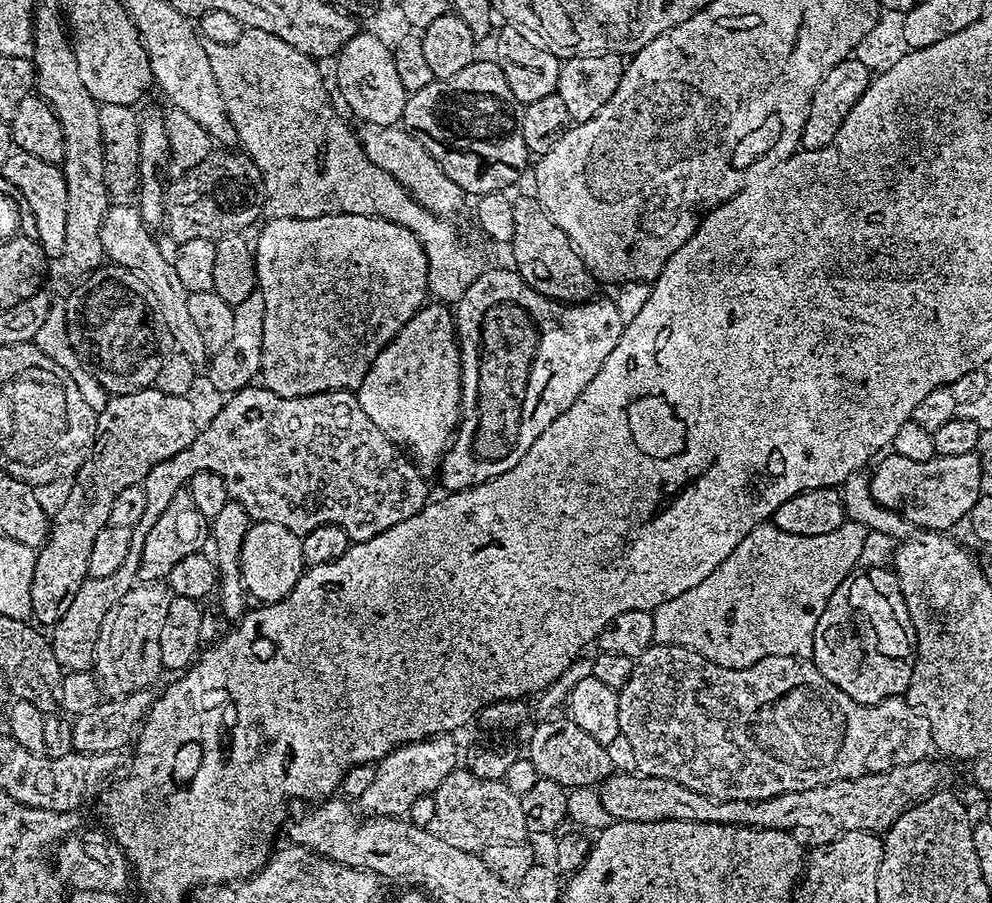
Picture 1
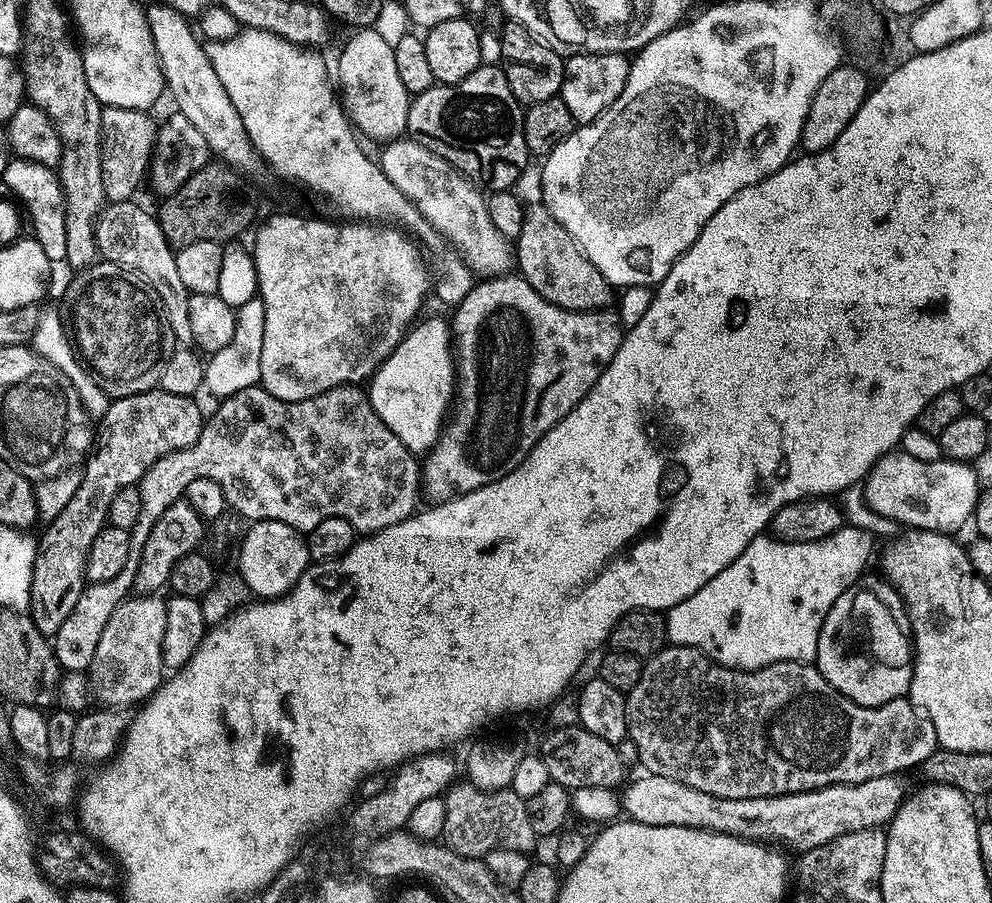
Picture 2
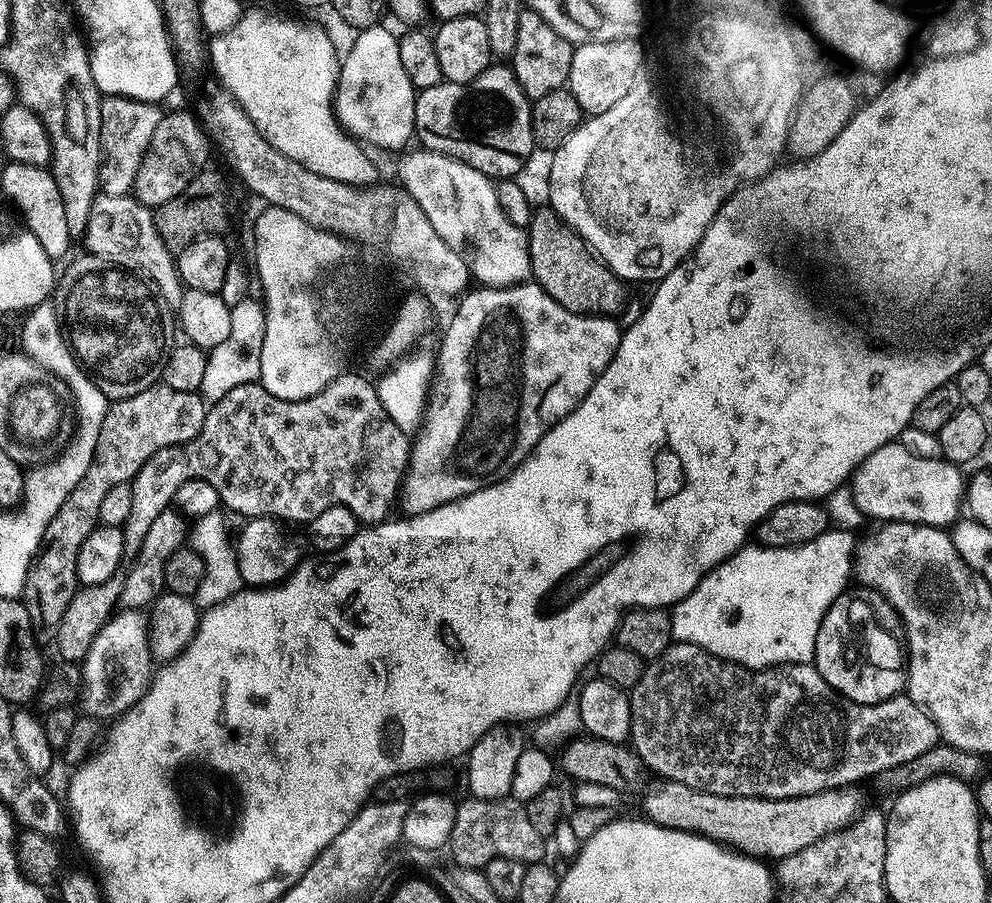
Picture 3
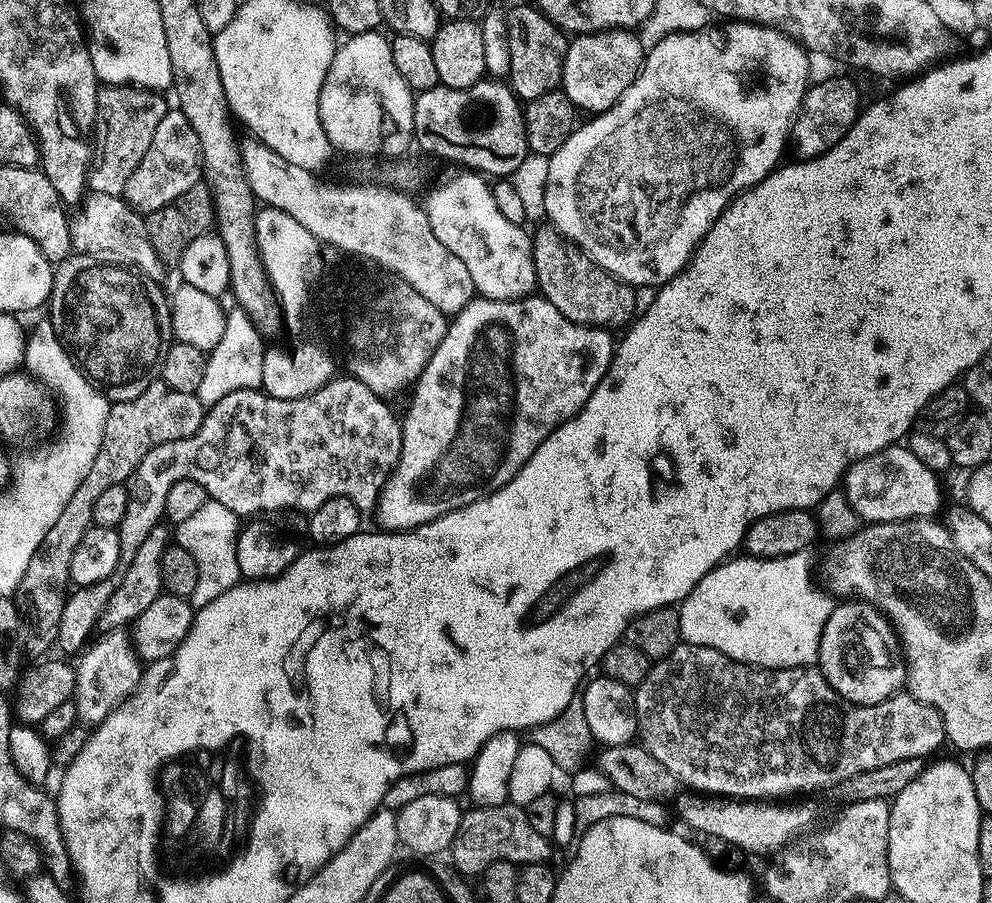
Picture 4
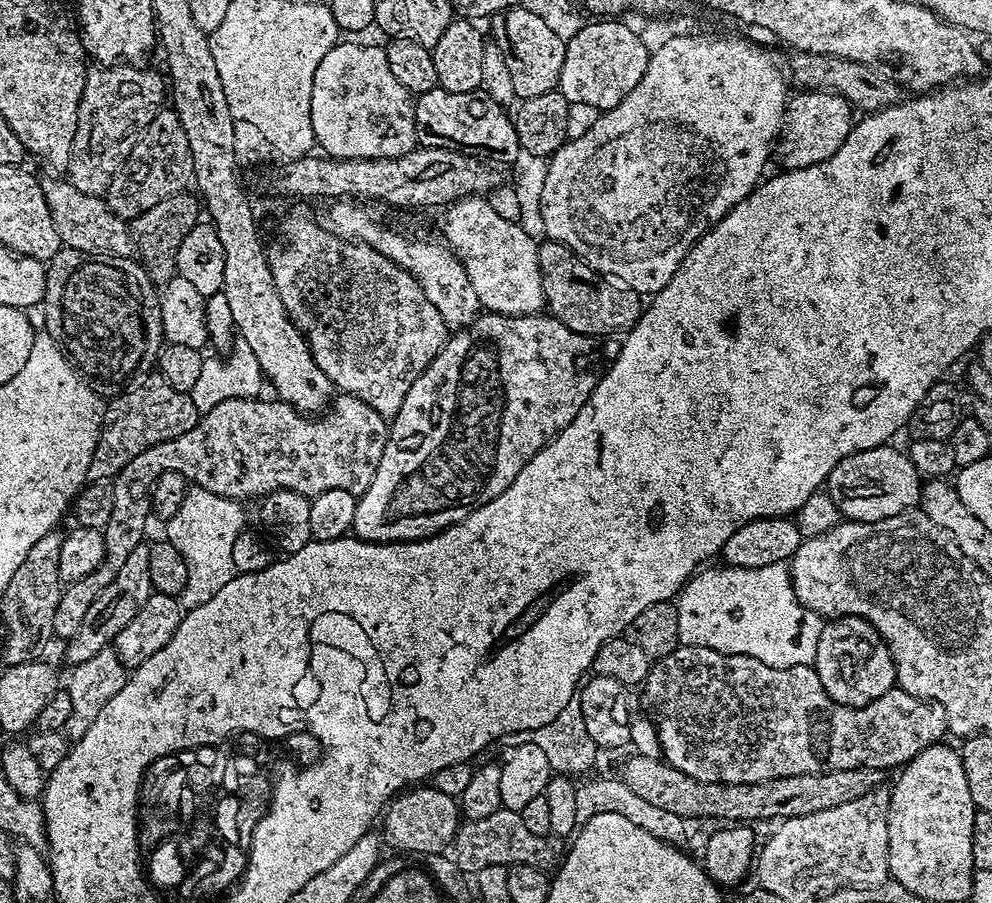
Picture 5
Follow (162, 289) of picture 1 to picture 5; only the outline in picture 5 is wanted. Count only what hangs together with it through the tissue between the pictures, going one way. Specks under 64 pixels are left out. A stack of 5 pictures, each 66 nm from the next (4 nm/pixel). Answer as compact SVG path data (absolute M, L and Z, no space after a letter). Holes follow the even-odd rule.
M48 174L40 180L40 185L42 194L46 194L46 206L50 206L50 218L54 218L54 230L58 230L61 245L91 256L131 257L134 249L129 221L116 216L104 196L82 194L67 179L59 180L56 176L59 175Z

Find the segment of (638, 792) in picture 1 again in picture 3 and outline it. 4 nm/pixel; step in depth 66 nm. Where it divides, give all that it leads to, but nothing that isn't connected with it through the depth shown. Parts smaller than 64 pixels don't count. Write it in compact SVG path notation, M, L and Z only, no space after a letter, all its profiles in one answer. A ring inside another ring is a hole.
M671 782L662 786L644 800L647 819L661 824L663 828L693 832L695 836L704 836L745 856L767 858L772 862L779 862L831 832L845 828L856 818L861 807L859 794L848 786L809 796L791 796L789 800L766 800L763 796L719 796Z

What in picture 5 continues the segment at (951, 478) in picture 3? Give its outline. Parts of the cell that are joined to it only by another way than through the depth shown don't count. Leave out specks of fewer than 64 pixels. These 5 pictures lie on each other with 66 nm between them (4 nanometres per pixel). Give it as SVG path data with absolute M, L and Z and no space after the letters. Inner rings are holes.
M893 446L862 450L842 458L830 470L826 491L834 498L841 517L858 522L878 522L899 512L915 509L920 503L922 477L910 462L907 451Z

